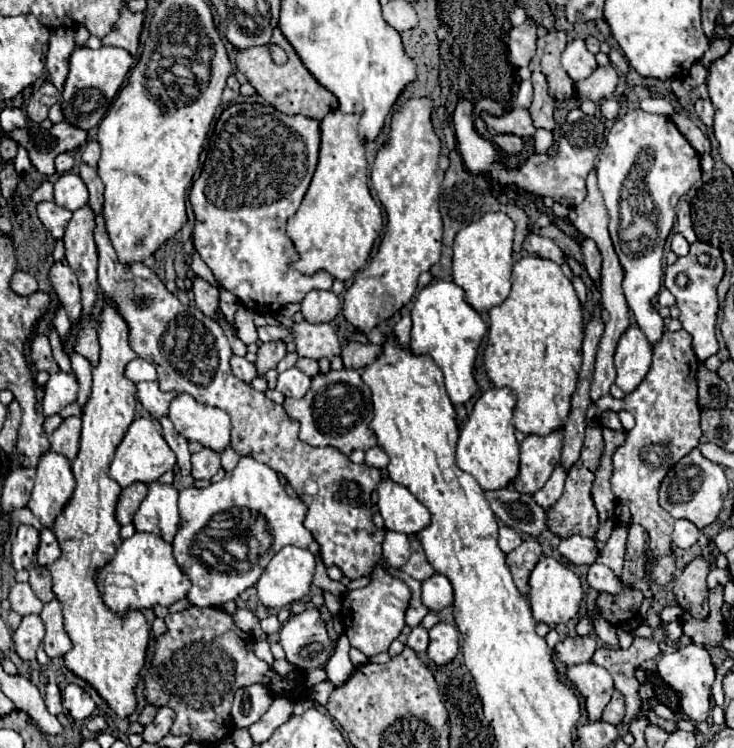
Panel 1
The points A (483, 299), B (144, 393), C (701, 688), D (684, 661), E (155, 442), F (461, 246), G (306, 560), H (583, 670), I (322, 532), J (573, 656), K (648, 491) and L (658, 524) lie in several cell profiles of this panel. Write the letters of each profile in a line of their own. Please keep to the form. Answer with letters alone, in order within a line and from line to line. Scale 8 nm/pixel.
A F
B
C D
E
G
H
I
J
K L

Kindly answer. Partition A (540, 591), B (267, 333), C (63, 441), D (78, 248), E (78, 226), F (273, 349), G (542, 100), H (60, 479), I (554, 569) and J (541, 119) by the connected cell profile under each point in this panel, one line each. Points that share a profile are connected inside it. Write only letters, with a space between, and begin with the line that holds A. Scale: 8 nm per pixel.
A I
B
C
D E
F
G J
H

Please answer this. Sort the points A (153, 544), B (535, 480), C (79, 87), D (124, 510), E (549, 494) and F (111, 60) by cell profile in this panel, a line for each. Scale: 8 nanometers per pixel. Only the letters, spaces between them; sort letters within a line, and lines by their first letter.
A
B
C F
D
E

